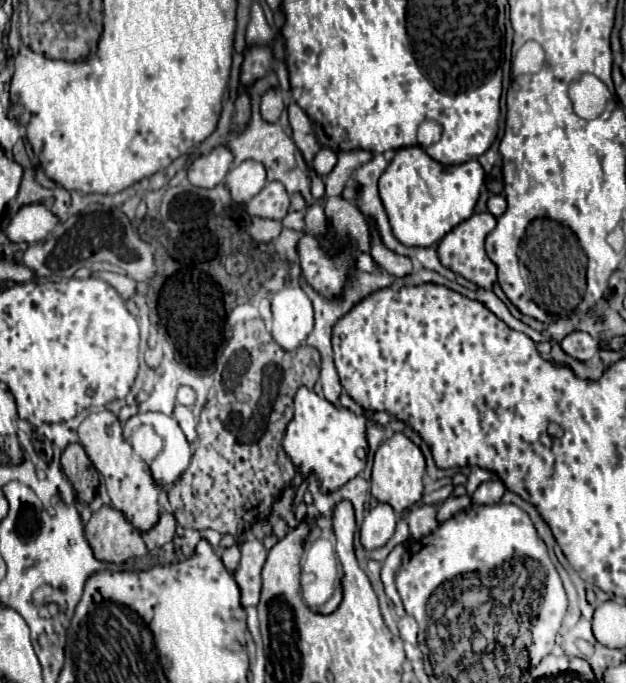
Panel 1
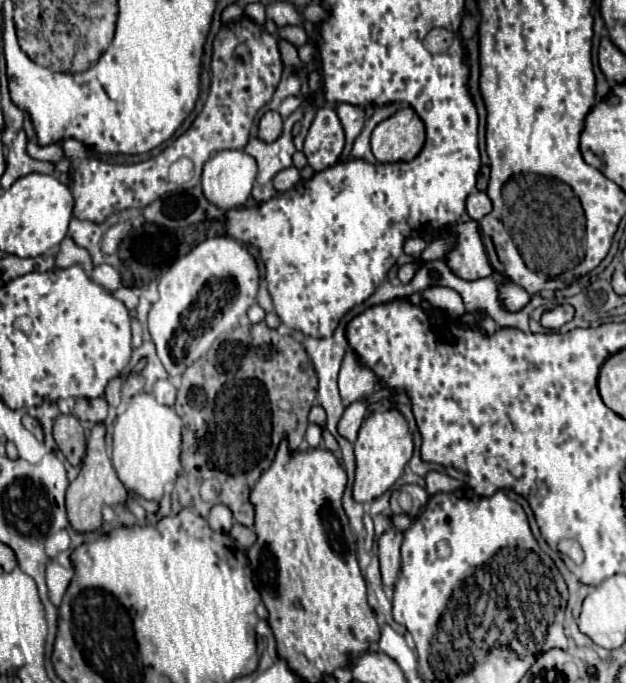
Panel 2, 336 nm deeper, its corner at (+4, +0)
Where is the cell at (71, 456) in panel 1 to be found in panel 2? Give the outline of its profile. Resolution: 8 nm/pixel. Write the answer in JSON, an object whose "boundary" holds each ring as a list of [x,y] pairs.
{"boundary":[[[60,414],[54,420],[54,440],[64,458],[78,466],[86,452],[86,432],[74,414]]]}

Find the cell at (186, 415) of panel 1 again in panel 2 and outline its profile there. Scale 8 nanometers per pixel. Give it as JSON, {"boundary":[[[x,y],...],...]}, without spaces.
{"boundary":[[[160,380],[154,384],[154,390],[152,390],[154,398],[160,402],[160,404],[166,404],[166,406],[174,406],[174,400],[176,400],[176,388],[170,380]]]}

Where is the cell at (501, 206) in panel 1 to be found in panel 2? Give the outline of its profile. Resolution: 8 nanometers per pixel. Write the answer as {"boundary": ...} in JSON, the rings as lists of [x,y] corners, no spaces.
{"boundary":[[[474,190],[474,192],[468,196],[466,212],[468,212],[468,216],[470,216],[472,220],[480,222],[480,218],[484,218],[490,210],[492,210],[492,202],[490,202],[490,198],[486,196],[486,192]]]}

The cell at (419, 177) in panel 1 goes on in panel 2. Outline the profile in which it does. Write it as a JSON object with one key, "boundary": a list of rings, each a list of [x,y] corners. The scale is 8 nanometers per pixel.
{"boundary":[[[408,106],[382,120],[372,132],[372,152],[378,162],[408,162],[424,146],[424,122]]]}

